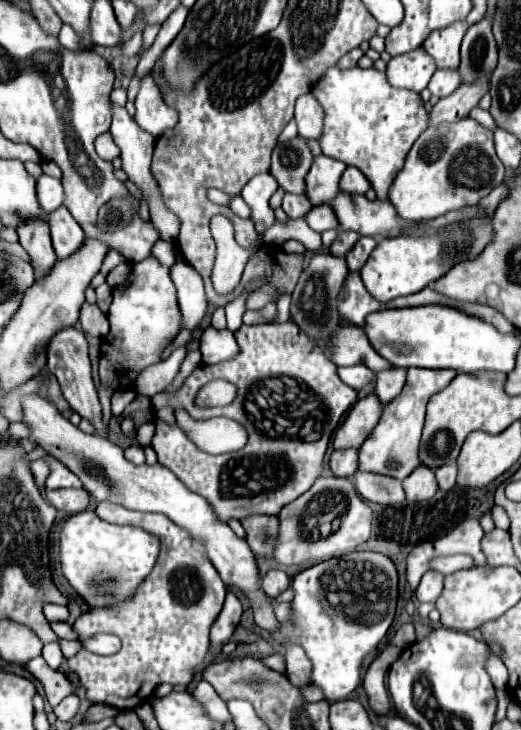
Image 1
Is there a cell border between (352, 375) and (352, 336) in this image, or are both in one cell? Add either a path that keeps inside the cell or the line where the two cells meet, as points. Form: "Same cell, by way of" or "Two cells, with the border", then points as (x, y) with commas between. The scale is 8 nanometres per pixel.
Two cells, with the border (338, 367), (356, 366), (362, 364), (363, 366), (367, 366), (367, 368), (370, 368), (374, 372), (374, 375)

